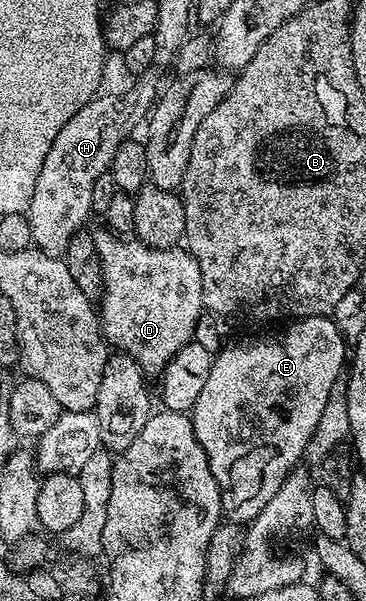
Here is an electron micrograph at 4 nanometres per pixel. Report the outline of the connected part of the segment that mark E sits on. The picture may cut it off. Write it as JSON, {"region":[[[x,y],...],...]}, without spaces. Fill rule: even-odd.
{"region":[[[333,317],[325,318],[303,318],[295,321],[294,326],[283,338],[270,338],[267,342],[246,342],[243,346],[230,346],[218,351],[212,372],[208,372],[208,381],[204,383],[204,389],[200,396],[196,396],[196,404],[192,411],[192,421],[194,423],[194,436],[204,450],[204,456],[208,456],[208,468],[212,476],[216,476],[216,484],[220,488],[220,500],[222,501],[222,512],[225,521],[236,522],[239,524],[249,524],[254,517],[264,508],[264,504],[279,491],[281,484],[289,476],[291,470],[303,461],[306,445],[309,438],[316,430],[316,424],[323,415],[324,404],[328,401],[328,396],[332,393],[332,386],[336,383],[339,375],[343,373],[344,367],[348,362],[348,344],[342,340],[342,334],[338,331],[338,326],[334,323]]]}

